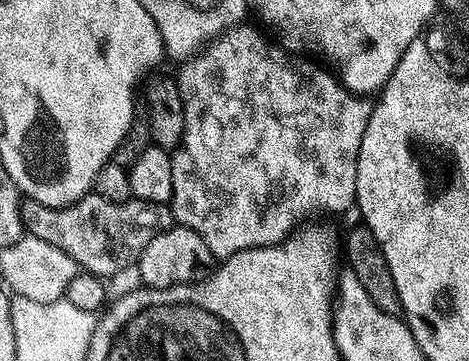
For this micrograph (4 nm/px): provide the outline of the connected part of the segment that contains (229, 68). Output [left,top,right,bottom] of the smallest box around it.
[170,25,372,261]

